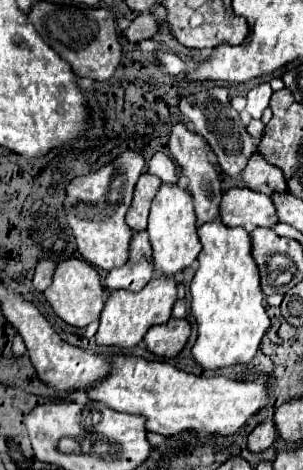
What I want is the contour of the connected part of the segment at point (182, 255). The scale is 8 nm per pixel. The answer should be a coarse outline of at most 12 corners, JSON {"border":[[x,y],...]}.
{"border":[[162,183],[148,221],[154,267],[172,275],[202,245],[188,189]]}

